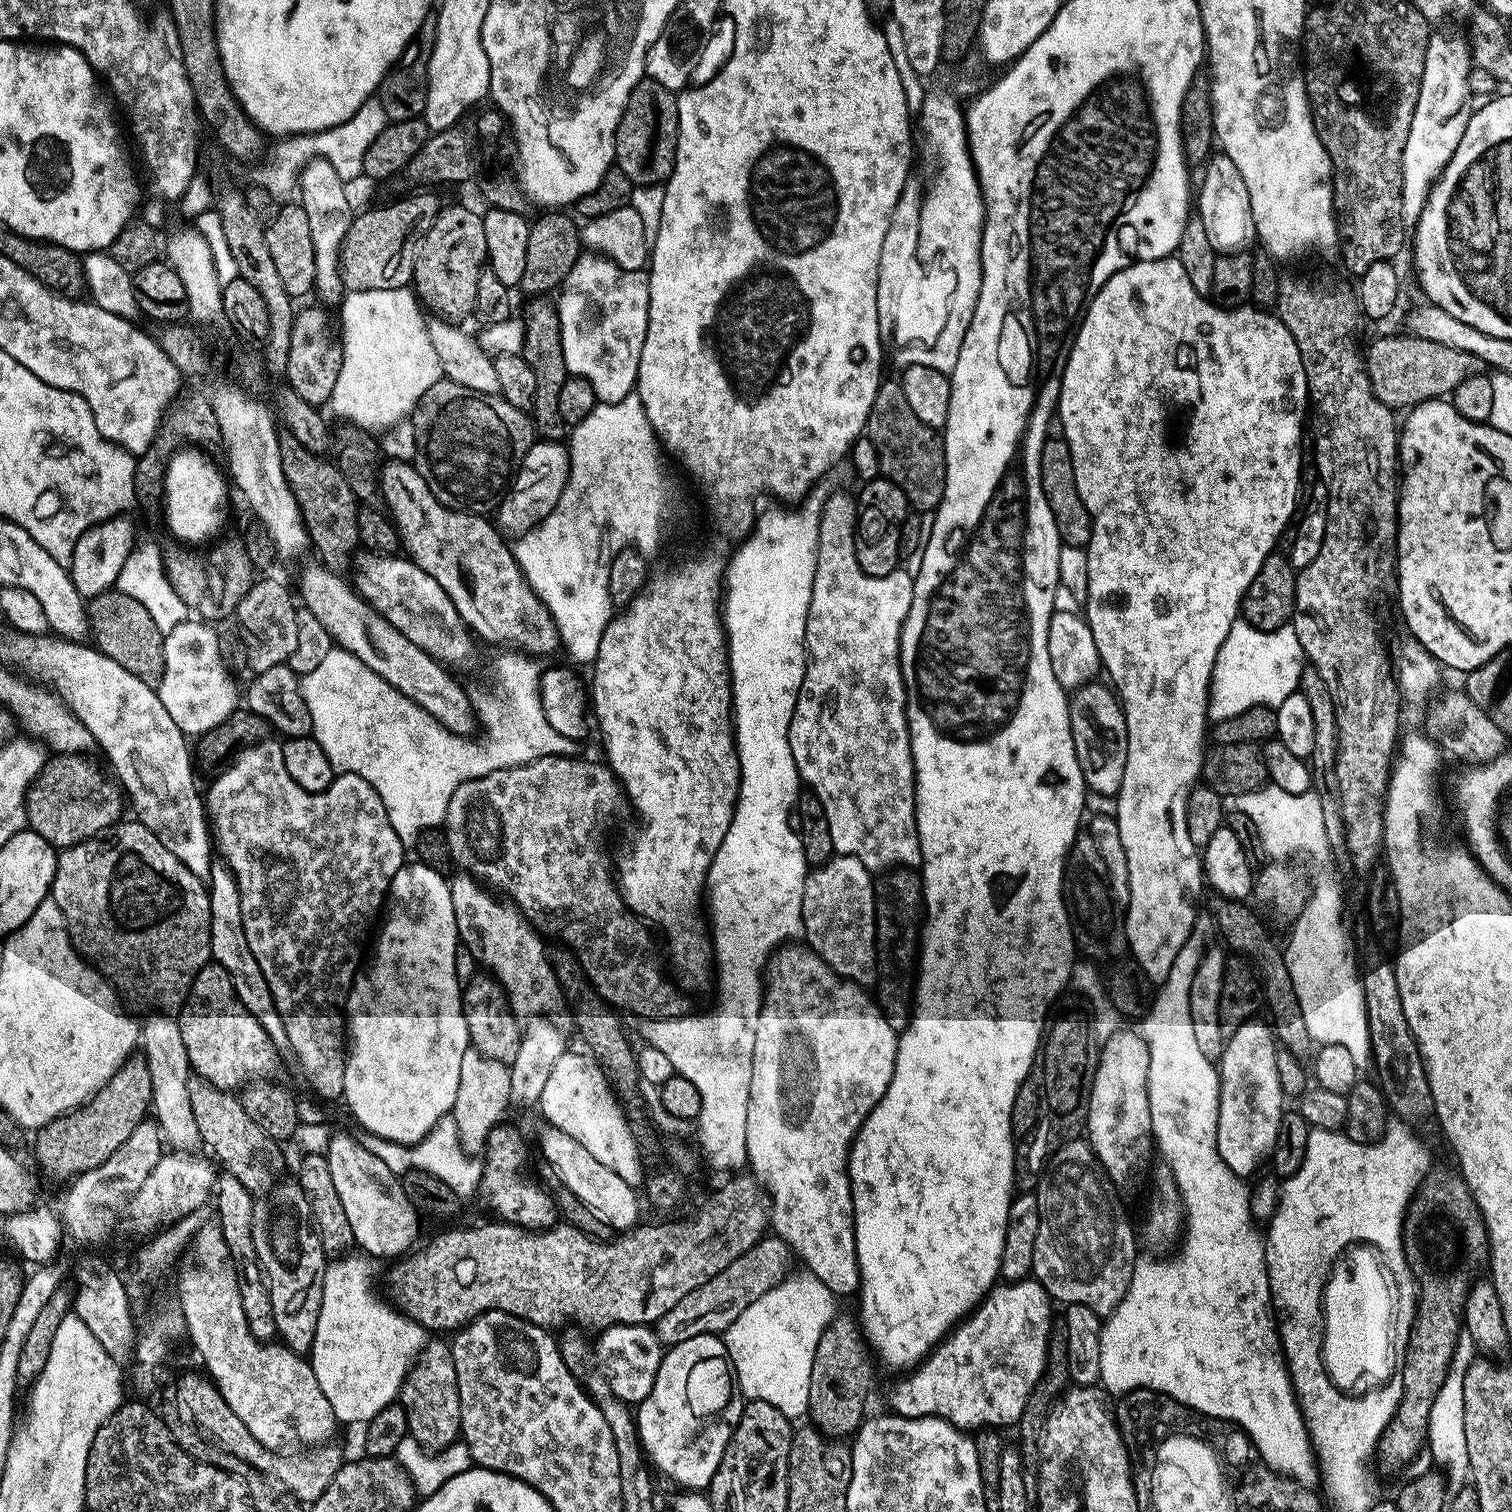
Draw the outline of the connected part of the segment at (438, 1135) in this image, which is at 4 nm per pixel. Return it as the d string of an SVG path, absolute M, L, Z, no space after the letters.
M450 1114L443 1116L417 1144L411 1146L392 1143L388 1139L378 1138L368 1133L363 1133L360 1141L370 1154L381 1158L382 1162L394 1173L403 1174L409 1172L411 1168L422 1170L426 1174L434 1174L438 1182L446 1182L446 1186L450 1186L450 1190L454 1190L454 1194L458 1197L467 1198L467 1196L477 1195L480 1179L484 1176L484 1166L475 1155L468 1155L462 1148L458 1128Z

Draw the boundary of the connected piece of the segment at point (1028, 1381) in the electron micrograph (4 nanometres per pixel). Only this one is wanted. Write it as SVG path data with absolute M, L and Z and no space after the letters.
M1035 1278L1027 1280L1013 1280L1011 1282L1000 1282L993 1287L992 1291L976 1305L974 1311L967 1318L960 1321L915 1368L911 1369L892 1388L892 1408L891 1411L897 1416L909 1416L918 1418L919 1416L937 1416L939 1420L946 1420L961 1430L979 1430L982 1428L1003 1429L1003 1424L1015 1425L1019 1421L1022 1410L1026 1410L1028 1396L1032 1389L1042 1378L1044 1368L1048 1364L1048 1336L1052 1333L1054 1321L1052 1321L1052 1307L1054 1301L1045 1288Z

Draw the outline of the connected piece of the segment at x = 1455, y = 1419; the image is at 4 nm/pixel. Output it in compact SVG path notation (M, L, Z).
M1467 1334L1459 1337L1456 1352L1452 1356L1452 1364L1448 1368L1442 1388L1434 1398L1434 1406L1430 1406L1426 1448L1432 1451L1439 1467L1446 1477L1446 1488L1449 1493L1465 1487L1469 1483L1468 1455L1466 1454L1466 1426L1464 1425L1464 1403L1462 1402L1462 1382L1469 1364L1474 1359L1472 1340Z

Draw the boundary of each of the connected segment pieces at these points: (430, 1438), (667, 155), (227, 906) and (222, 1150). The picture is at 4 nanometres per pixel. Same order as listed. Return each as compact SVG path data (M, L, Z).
M432 1338L427 1341L427 1344L418 1353L412 1368L405 1375L398 1402L403 1406L406 1414L408 1436L414 1442L418 1442L418 1446L422 1446L427 1452L440 1452L443 1448L457 1443L460 1436L460 1399L458 1398L458 1382L454 1370L454 1354L452 1353L452 1345L447 1339Z
M647 78L638 82L626 102L626 110L616 131L615 167L630 178L633 186L640 184L663 185L676 168L676 151L680 137L678 122L678 96L662 82Z
M213 863L210 874L206 878L206 887L210 898L212 960L228 971L236 997L242 1002L242 1006L246 1006L246 1010L250 1014L254 1014L254 1018L258 1018L258 1022L262 1024L262 1030L266 1030L266 1034L270 1034L270 1038L276 1045L287 1045L286 1030L282 1026L282 1018L278 1014L274 998L270 994L266 974L262 974L262 966L258 966L258 958L254 958L254 954L250 954L250 942L246 942L246 930L242 926L240 891L227 864Z
M199 1074L189 1075L186 1090L190 1090L190 1110L194 1110L194 1122L198 1122L203 1147L209 1148L207 1151L214 1157L215 1163L227 1175L238 1178L247 1192L271 1193L284 1172L284 1156L280 1153L278 1141L266 1134L258 1122L250 1119L246 1110L242 1110L242 1102L235 1091L219 1088Z

